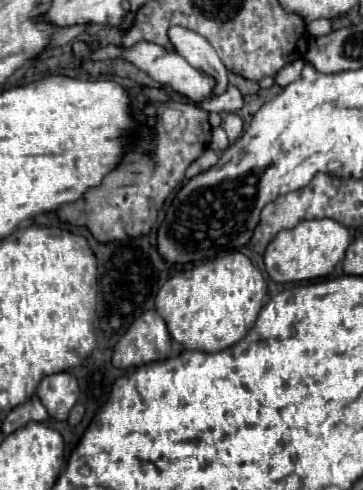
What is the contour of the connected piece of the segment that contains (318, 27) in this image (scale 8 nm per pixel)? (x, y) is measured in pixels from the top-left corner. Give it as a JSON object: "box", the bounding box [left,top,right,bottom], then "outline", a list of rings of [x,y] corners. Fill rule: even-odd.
{"box":[307,19,331,37],"outline":[[[315,19],[315,21],[311,21],[311,23],[307,25],[307,29],[309,29],[309,33],[311,33],[313,37],[329,35],[329,33],[331,33],[331,21],[329,21],[329,19]]]}

